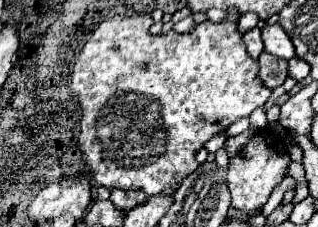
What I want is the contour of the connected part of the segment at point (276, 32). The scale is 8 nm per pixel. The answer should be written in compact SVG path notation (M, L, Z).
M276 23L276 25L266 25L262 29L262 41L264 41L264 51L272 53L282 59L292 59L294 57L294 45L286 31Z

